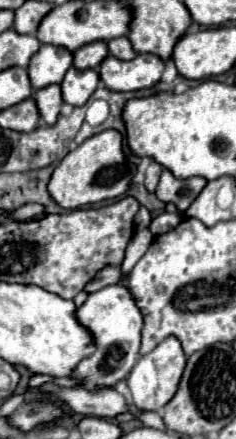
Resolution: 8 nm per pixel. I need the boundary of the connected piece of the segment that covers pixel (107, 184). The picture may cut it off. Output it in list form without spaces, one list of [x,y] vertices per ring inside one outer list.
[[[107,129],[89,139],[85,139],[75,151],[69,151],[63,161],[55,167],[47,191],[51,199],[63,209],[79,209],[99,201],[115,199],[125,195],[131,177],[135,175],[135,165],[129,165],[123,155],[123,135],[119,131]]]

